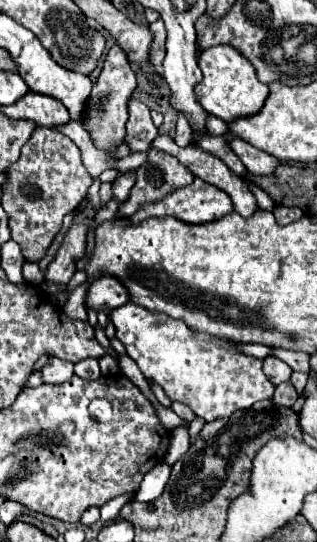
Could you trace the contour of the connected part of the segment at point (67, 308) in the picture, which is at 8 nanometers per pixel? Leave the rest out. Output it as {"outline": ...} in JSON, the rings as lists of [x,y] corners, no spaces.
{"outline":[[[89,276],[81,286],[73,288],[65,300],[65,306],[63,306],[63,312],[69,316],[69,318],[75,318],[75,320],[87,320],[87,306],[85,306],[85,294],[87,294],[87,286],[97,280],[97,276]]]}

